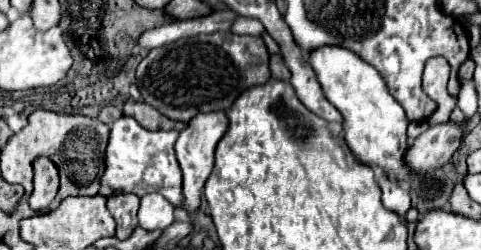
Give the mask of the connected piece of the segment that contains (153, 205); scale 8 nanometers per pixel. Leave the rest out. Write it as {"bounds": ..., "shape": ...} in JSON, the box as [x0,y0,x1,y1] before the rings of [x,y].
{"bounds":[138,193,170,231],"shape":[[[160,193],[144,195],[138,210],[138,221],[144,231],[166,229],[170,225],[170,203],[164,201]]]}

